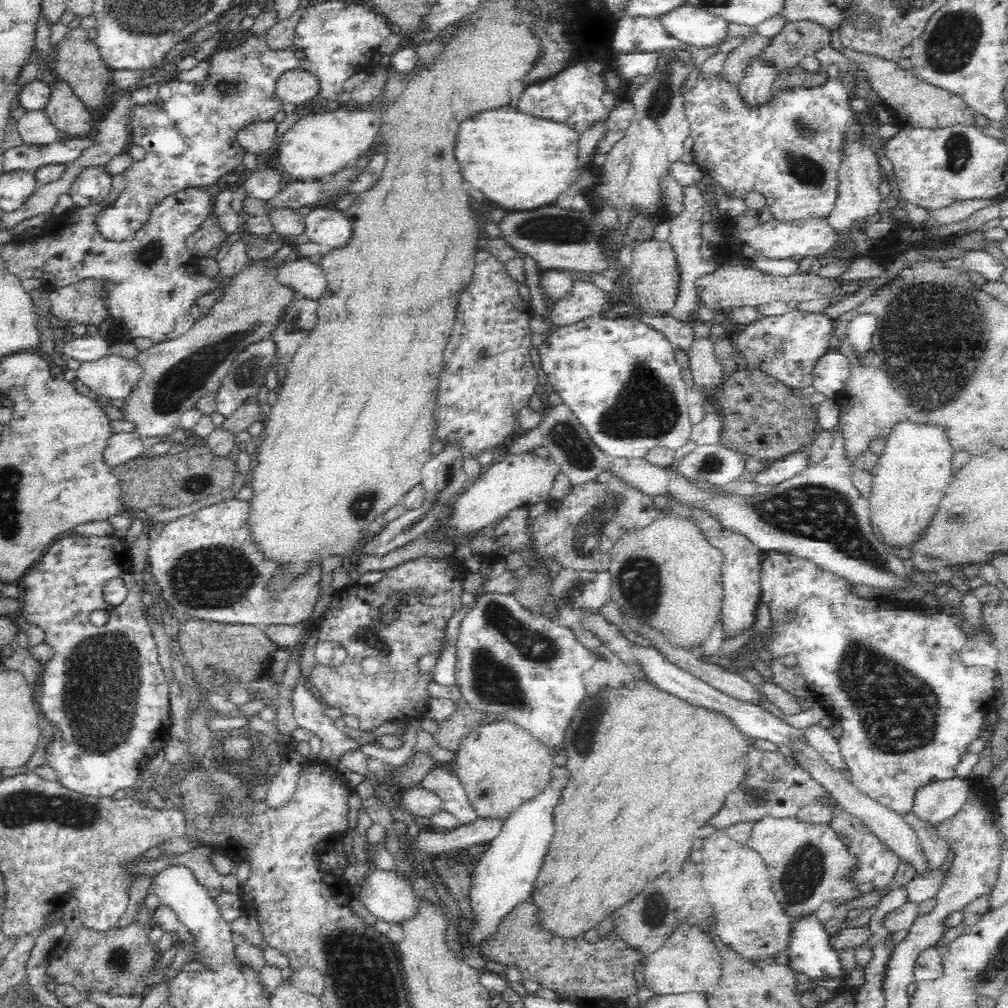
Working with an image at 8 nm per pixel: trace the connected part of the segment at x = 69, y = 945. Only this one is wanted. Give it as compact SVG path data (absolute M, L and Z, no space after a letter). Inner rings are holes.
M72 898L62 906L62 921L66 925L66 934L57 942L52 949L51 957L47 963L47 974L55 980L55 984L71 984L83 995L91 991L106 992L112 996L139 996L148 986L146 977L150 974L152 966L159 958L155 945L149 939L150 931L156 928L153 911L146 907L141 908L136 915L135 921L128 926L117 928L112 933L103 933L89 929L81 922L79 916L79 902Z

